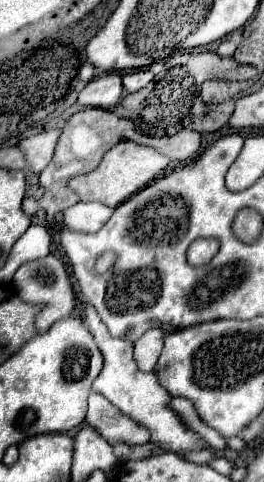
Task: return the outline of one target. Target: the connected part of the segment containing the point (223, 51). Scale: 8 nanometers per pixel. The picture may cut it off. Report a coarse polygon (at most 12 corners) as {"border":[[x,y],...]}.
{"border":[[242,29],[222,39],[216,53],[220,57],[232,57],[242,41]]}

